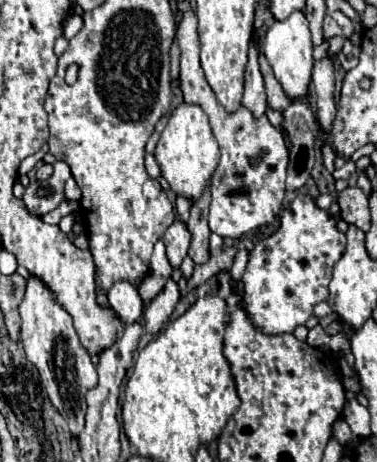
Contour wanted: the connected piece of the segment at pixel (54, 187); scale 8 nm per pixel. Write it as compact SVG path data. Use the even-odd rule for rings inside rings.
M65 162L53 164L53 174L45 182L33 180L23 194L23 204L33 216L43 216L55 210L65 200L65 180L71 176L71 170Z

